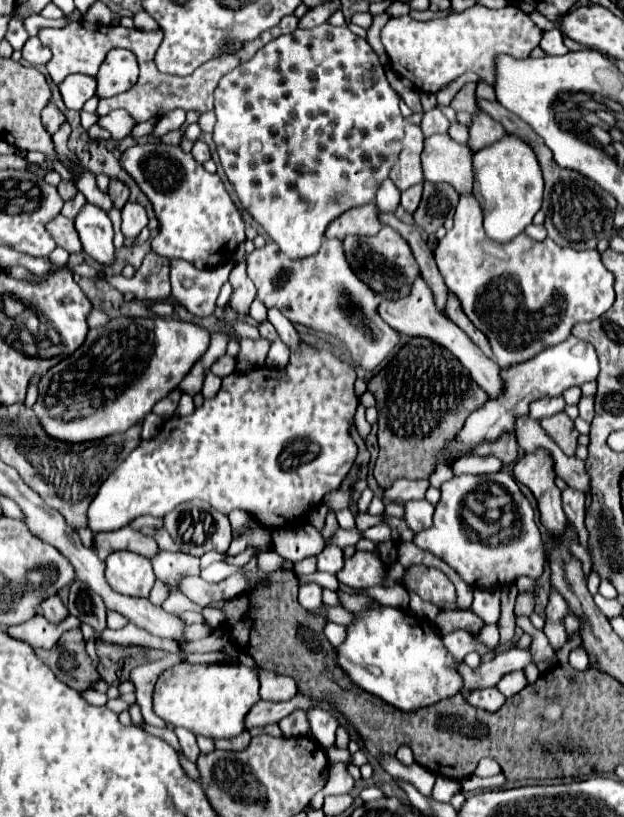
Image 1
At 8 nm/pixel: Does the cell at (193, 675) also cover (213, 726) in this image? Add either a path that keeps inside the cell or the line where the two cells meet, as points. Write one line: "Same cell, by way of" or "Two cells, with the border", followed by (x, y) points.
Same cell, by way of (190, 695)

